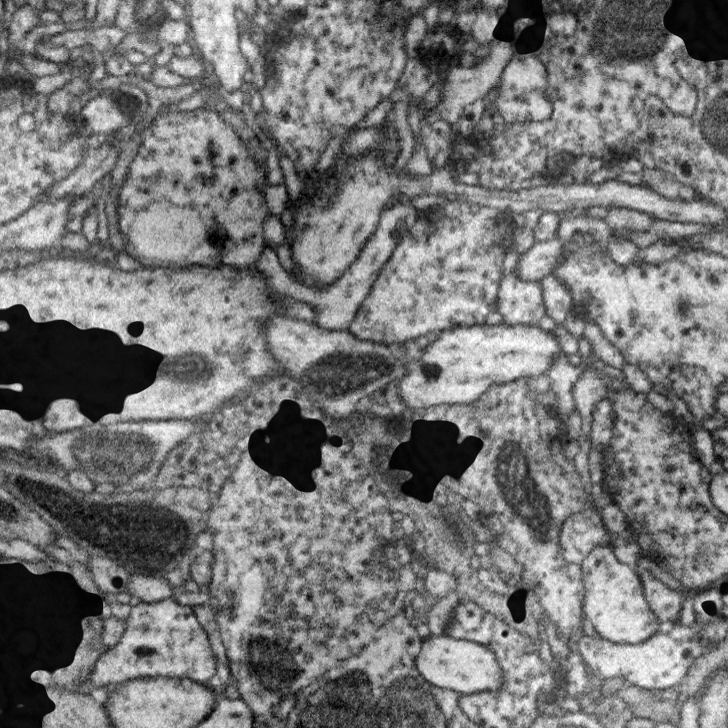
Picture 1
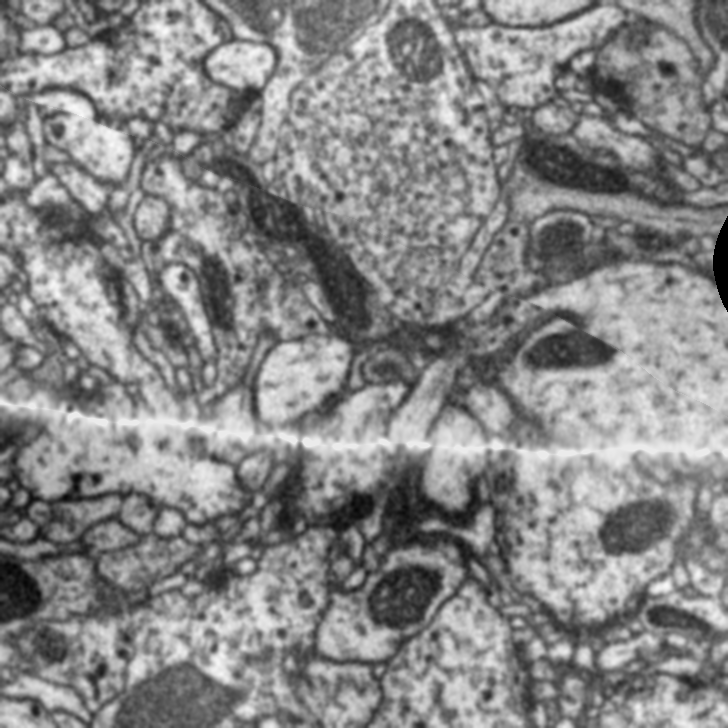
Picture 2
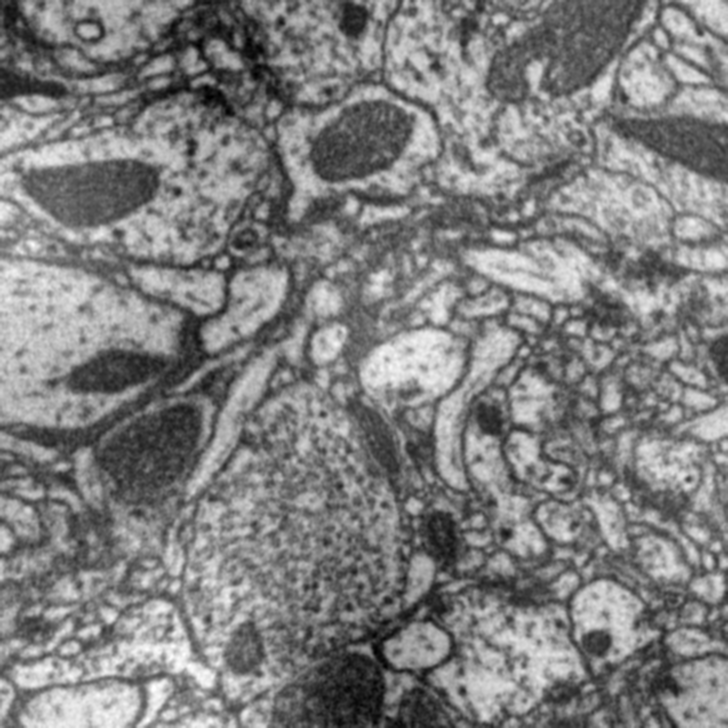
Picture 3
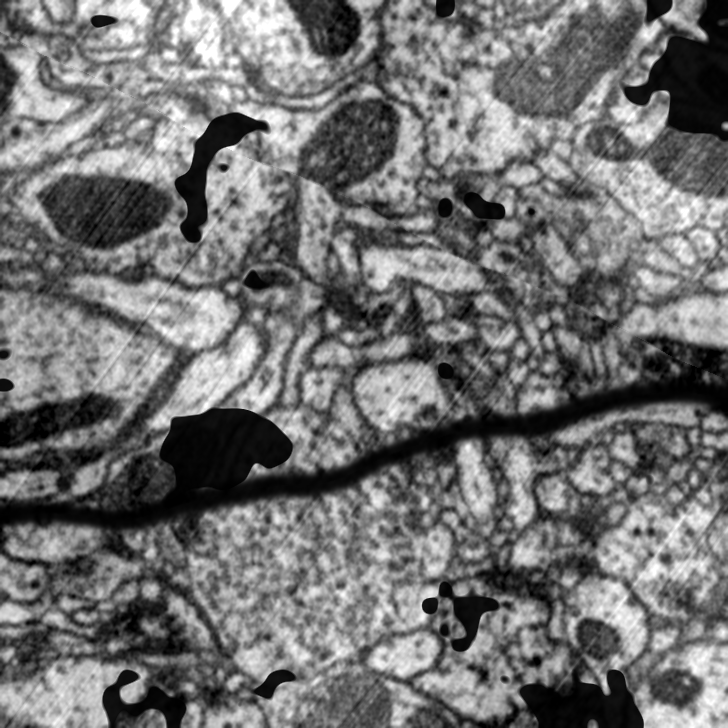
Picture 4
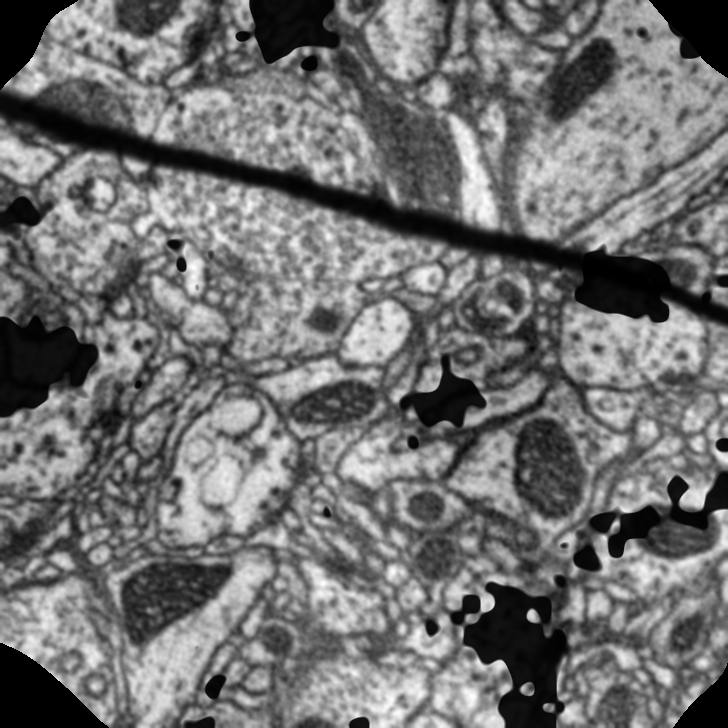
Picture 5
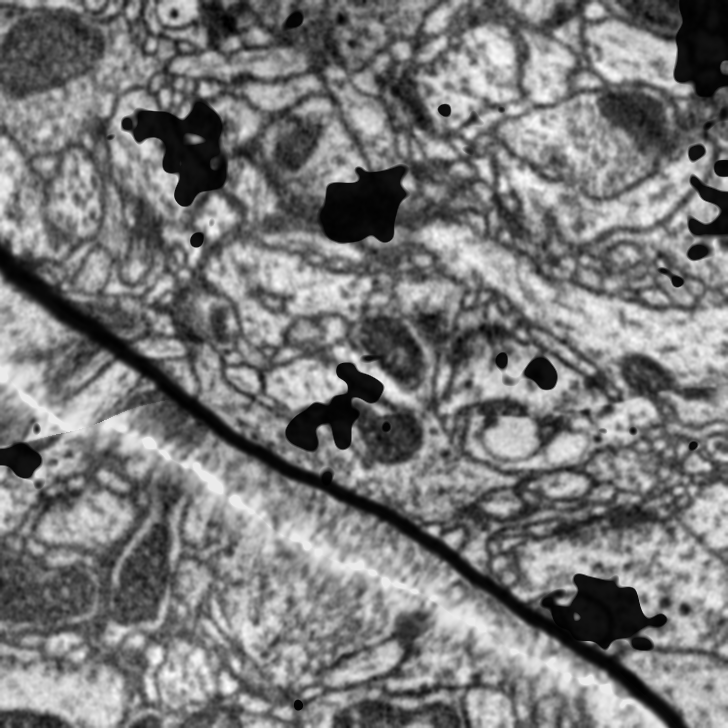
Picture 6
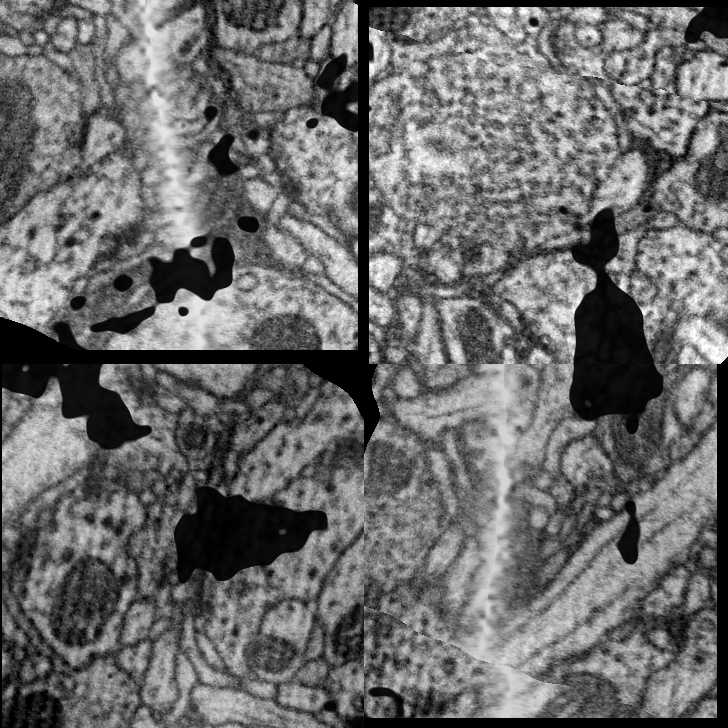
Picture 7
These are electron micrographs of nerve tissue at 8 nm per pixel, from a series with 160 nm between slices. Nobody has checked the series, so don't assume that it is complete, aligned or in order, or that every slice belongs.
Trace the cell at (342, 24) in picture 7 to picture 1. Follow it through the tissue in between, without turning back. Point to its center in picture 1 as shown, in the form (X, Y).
(459, 365)

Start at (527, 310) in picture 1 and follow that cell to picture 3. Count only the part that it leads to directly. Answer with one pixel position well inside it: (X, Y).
(494, 348)

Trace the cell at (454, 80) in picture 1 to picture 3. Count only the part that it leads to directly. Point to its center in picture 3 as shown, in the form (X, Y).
(369, 147)

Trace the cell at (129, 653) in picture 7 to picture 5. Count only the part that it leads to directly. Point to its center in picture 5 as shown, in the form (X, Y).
(168, 379)

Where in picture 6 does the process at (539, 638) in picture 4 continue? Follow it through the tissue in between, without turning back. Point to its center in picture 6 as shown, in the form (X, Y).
(436, 660)

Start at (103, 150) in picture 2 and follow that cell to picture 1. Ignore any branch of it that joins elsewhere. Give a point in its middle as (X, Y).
(615, 600)

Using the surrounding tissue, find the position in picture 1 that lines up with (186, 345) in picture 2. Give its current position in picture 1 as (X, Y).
(545, 404)

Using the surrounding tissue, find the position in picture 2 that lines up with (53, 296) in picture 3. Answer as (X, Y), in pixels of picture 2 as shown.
(681, 412)

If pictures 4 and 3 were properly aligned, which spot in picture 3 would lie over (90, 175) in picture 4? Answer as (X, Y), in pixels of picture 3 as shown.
(62, 159)

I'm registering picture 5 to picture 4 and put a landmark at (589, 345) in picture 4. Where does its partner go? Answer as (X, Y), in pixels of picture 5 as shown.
(271, 534)

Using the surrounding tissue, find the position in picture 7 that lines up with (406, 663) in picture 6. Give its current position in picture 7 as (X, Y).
(665, 125)

